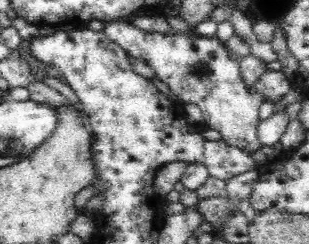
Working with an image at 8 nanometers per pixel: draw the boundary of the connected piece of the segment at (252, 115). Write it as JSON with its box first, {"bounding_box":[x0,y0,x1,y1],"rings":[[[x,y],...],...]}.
{"bounding_box":[103,18,263,153],"rings":[[[123,18],[104,22],[103,32],[118,46],[126,50],[129,55],[136,59],[142,59],[146,65],[154,69],[156,77],[161,79],[170,90],[178,96],[183,104],[194,103],[202,110],[203,127],[215,129],[222,136],[221,141],[239,147],[245,152],[252,153],[261,149],[258,140],[258,124],[260,122],[260,105],[263,97],[255,89],[249,89],[240,73],[240,59],[234,60],[228,55],[228,48],[220,41],[217,36],[212,37],[190,37],[184,34],[166,35],[165,33],[152,33],[144,31],[134,24],[124,22]]]}

